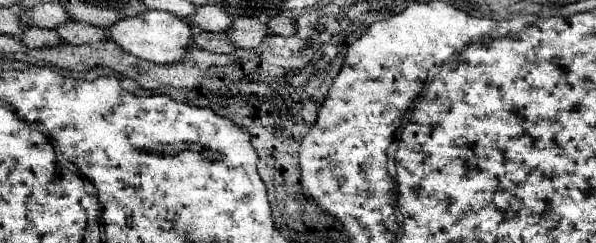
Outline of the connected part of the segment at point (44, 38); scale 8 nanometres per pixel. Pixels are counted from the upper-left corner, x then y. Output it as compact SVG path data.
M25 29L25 35L21 37L21 41L27 45L27 47L57 47L63 43L63 39L59 35L55 35L53 31L47 31L47 29Z

